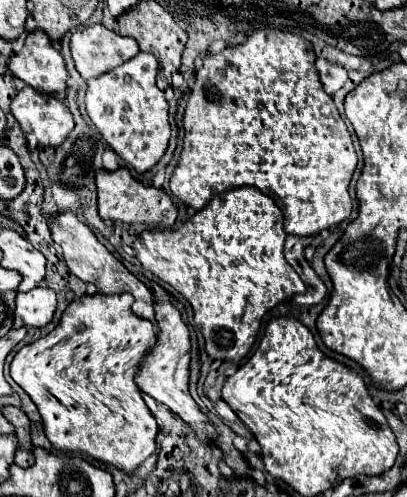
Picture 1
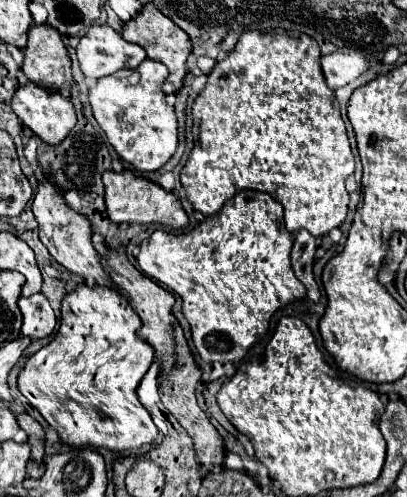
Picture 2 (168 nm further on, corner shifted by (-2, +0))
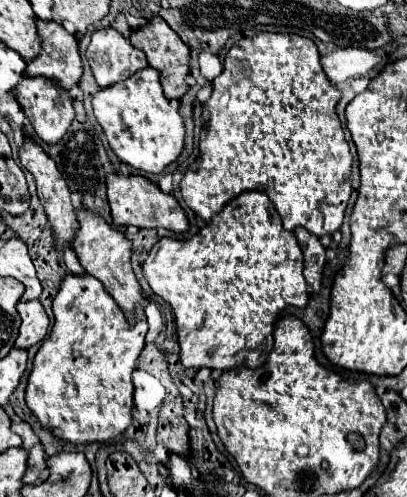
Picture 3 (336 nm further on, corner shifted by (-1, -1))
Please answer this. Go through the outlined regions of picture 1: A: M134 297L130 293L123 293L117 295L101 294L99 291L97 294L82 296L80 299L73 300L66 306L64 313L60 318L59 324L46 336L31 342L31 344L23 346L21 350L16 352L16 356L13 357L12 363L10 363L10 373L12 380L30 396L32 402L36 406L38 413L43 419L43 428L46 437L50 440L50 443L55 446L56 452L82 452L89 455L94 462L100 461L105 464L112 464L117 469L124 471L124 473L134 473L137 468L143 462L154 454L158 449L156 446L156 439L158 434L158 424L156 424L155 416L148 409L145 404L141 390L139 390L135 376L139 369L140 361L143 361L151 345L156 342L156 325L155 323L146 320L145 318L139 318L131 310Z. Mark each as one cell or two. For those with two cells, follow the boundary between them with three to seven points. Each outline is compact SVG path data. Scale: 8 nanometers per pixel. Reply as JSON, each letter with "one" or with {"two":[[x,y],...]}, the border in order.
{"A":"one"}

